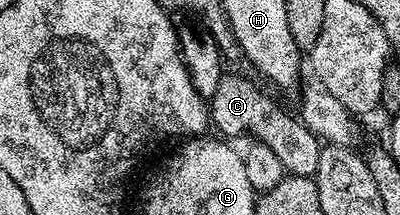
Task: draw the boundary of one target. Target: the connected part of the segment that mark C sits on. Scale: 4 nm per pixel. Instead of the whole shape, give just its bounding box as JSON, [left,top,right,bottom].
[211,75,322,175]

